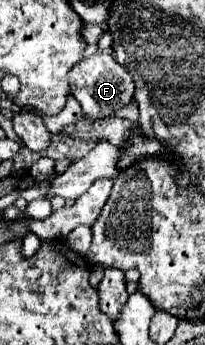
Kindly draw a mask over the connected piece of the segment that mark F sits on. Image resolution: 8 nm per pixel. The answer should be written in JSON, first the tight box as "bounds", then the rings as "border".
{"bounds":[68,52,134,120],"border":[[[98,52],[90,58],[84,58],[70,70],[68,76],[70,76],[70,92],[80,102],[84,116],[90,120],[102,120],[102,118],[116,116],[116,112],[120,108],[124,108],[132,102],[132,96],[134,96],[132,76],[124,66],[120,66],[114,60],[112,54]]]}

